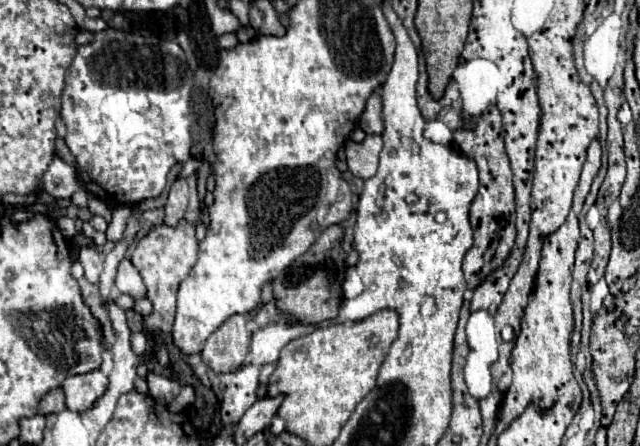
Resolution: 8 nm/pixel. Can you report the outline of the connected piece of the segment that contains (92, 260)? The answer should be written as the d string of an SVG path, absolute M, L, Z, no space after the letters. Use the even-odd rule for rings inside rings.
M93 246L81 248L79 262L85 268L85 278L89 282L99 282L99 276L103 272L103 256L97 252L97 248L93 248Z

